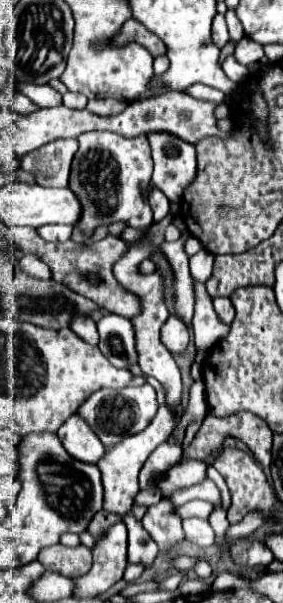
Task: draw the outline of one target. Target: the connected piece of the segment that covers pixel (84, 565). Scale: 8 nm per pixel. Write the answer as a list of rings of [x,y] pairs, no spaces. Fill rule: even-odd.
[[[62,544],[42,548],[42,552],[38,554],[38,562],[46,570],[58,572],[58,574],[68,576],[68,578],[78,578],[78,576],[86,574],[92,566],[88,548],[84,548],[84,546],[68,548]]]

